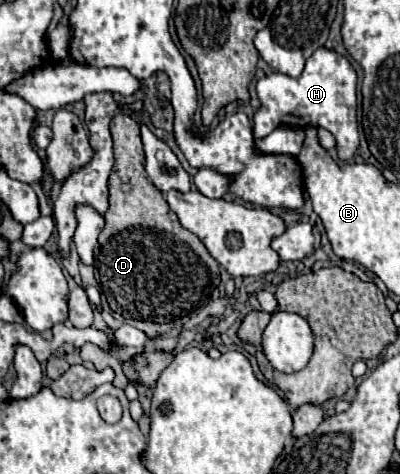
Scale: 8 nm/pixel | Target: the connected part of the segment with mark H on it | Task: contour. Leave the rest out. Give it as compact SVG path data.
M319 48L307 60L305 70L299 78L291 78L281 72L273 72L269 76L259 78L257 82L257 96L259 96L259 110L253 116L253 134L255 138L265 138L277 126L321 126L327 128L337 140L337 156L339 160L351 160L359 148L359 134L357 134L357 74L351 68L349 60L335 50Z

